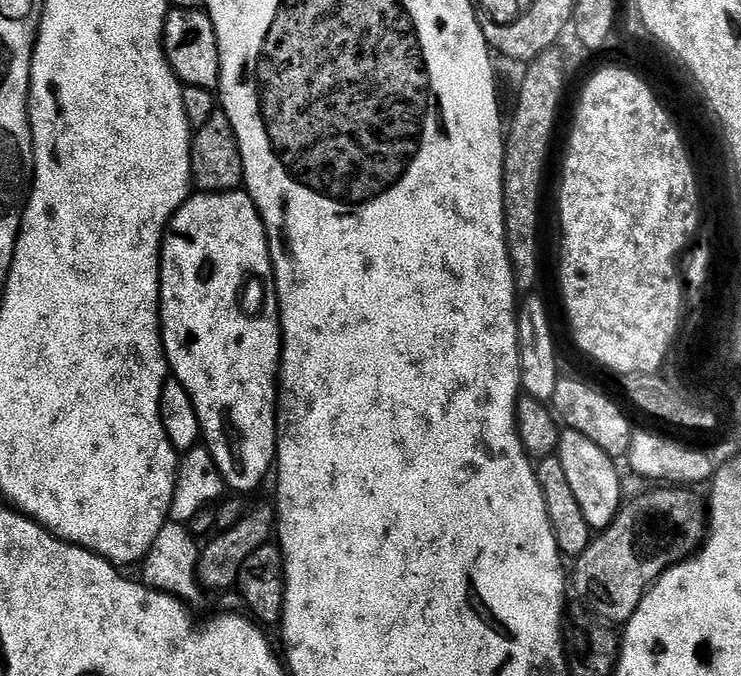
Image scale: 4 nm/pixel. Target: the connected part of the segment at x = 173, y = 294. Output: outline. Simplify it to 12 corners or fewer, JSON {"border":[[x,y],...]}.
{"border":[[247,191],[160,245],[160,342],[225,485],[276,458],[280,306]]}

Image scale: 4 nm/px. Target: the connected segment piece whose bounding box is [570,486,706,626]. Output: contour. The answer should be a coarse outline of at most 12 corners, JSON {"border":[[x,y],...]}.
{"border":[[660,486],[623,505],[570,588],[623,625],[697,551],[706,508]]}

